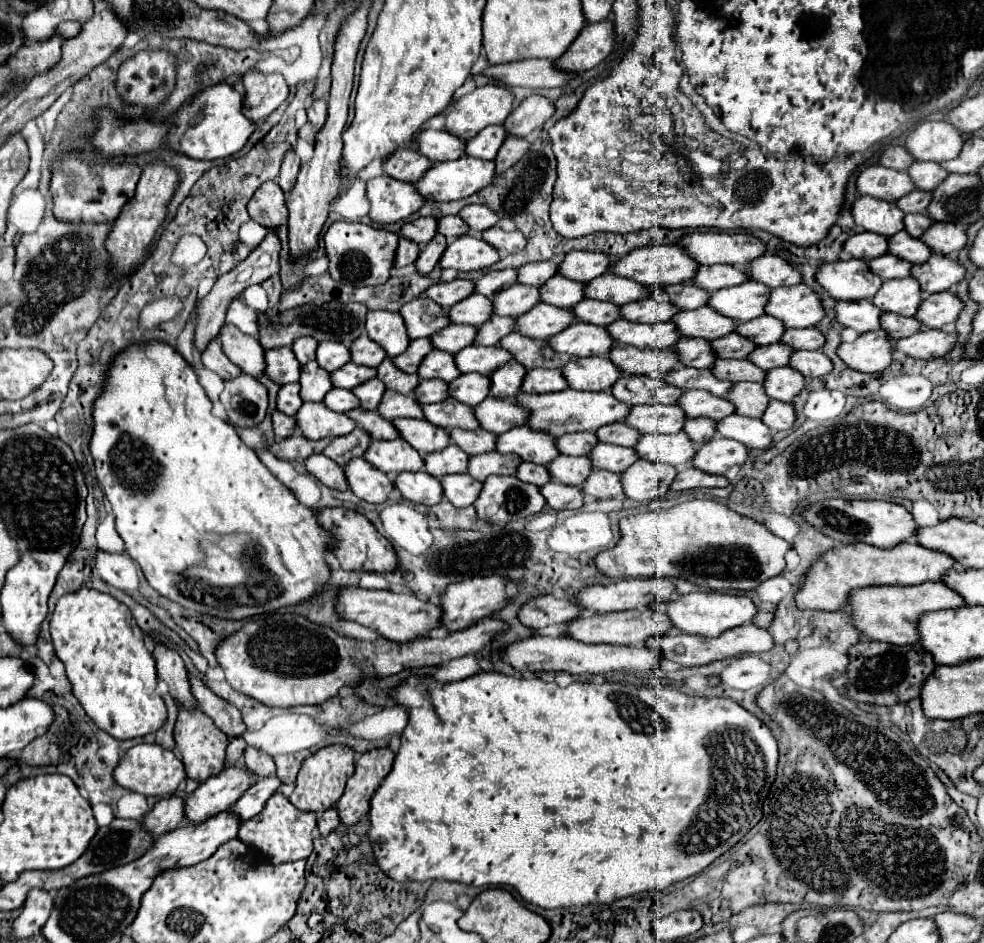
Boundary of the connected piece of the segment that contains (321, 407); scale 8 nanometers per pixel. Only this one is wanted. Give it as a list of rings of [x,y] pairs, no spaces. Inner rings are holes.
[[[304,403],[294,415],[298,429],[310,441],[322,437],[338,437],[350,433],[356,423],[344,413],[328,411],[324,403]]]

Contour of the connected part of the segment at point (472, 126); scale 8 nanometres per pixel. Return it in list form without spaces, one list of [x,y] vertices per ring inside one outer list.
[[[488,83],[456,101],[446,117],[446,131],[470,141],[488,125],[500,125],[512,113],[516,99],[504,85]]]

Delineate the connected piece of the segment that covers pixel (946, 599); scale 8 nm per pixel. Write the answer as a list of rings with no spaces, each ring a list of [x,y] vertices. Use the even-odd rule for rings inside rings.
[[[926,581],[924,585],[914,587],[868,587],[852,591],[850,605],[852,605],[852,619],[866,637],[892,645],[916,645],[920,641],[918,623],[924,613],[940,609],[958,609],[964,607],[966,601],[944,581],[938,583]]]

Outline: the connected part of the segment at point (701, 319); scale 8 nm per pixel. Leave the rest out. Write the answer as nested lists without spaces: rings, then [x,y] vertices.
[[[708,307],[680,311],[672,317],[672,323],[684,337],[700,337],[706,341],[724,337],[736,327],[736,321],[728,321],[728,317],[720,317],[720,313]]]

